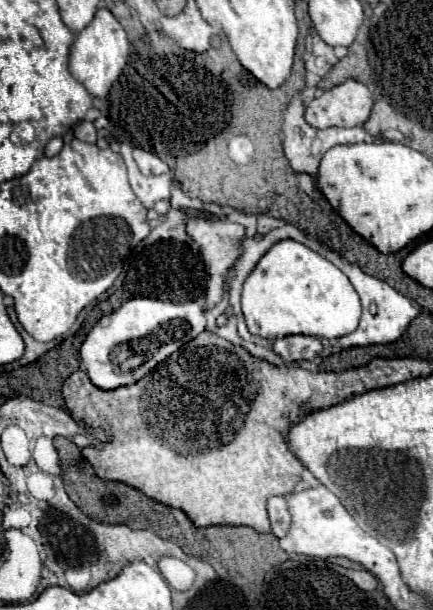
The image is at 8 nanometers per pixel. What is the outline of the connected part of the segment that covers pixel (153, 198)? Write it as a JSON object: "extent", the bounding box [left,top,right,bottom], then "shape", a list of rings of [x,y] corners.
{"extent":[122,143,172,209],"shape":[[[122,143],[122,157],[126,161],[128,167],[128,179],[130,185],[134,189],[134,193],[138,195],[138,199],[150,209],[156,201],[170,201],[172,195],[172,177],[170,173],[164,175],[142,175],[140,169],[134,165],[132,159],[132,151],[128,143]]]}

